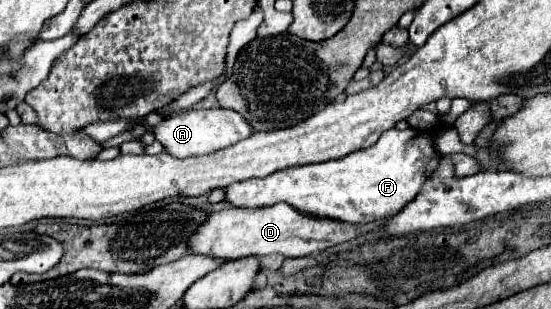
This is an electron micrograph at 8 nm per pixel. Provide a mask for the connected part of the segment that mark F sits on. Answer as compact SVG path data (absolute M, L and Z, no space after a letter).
M414 128L386 130L380 140L360 152L322 164L278 170L266 178L252 178L224 188L224 200L234 208L264 208L286 202L302 214L330 218L348 224L370 224L384 216L398 214L416 198L422 184L438 168L440 154L430 142L432 132Z

